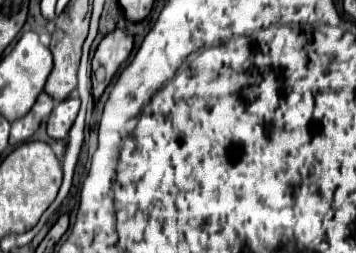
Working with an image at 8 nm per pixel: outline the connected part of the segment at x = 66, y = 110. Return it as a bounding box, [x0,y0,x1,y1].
[48,96,80,138]

